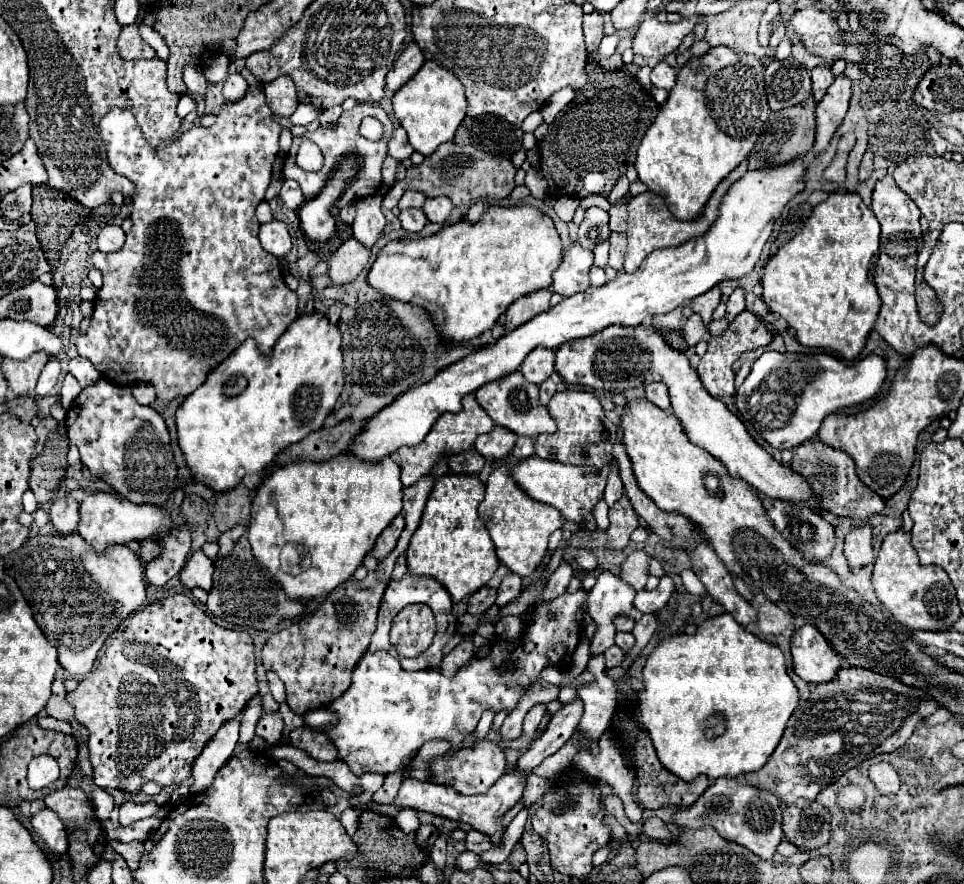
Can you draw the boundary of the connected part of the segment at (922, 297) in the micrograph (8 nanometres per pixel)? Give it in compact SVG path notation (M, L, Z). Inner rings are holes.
M916 276L916 302L918 302L918 314L922 322L934 326L940 320L944 306L938 302L936 292L924 282L922 276Z

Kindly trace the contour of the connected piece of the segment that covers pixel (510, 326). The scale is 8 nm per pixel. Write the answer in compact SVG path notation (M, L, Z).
M538 290L534 294L528 294L520 300L516 300L508 310L506 310L506 334L516 330L518 326L526 324L532 320L536 314L542 314L550 308L550 290Z

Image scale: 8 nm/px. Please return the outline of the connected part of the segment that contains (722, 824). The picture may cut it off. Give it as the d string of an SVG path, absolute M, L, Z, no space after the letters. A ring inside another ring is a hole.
M718 778L690 808L680 810L674 816L674 822L686 828L712 826L724 838L746 846L750 852L758 854L764 860L770 860L776 852L776 846L782 842L782 802L778 810L778 798L772 792L760 790L750 784L740 784L736 778Z

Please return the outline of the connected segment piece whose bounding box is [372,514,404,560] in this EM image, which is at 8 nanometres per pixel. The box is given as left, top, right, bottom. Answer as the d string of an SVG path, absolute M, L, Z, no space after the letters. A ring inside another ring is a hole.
M398 514L398 516L390 522L390 526L380 534L380 538L376 540L376 544L374 544L374 548L372 548L372 556L374 556L376 560L384 560L384 558L396 548L396 542L398 542L402 530L404 530L404 516Z

